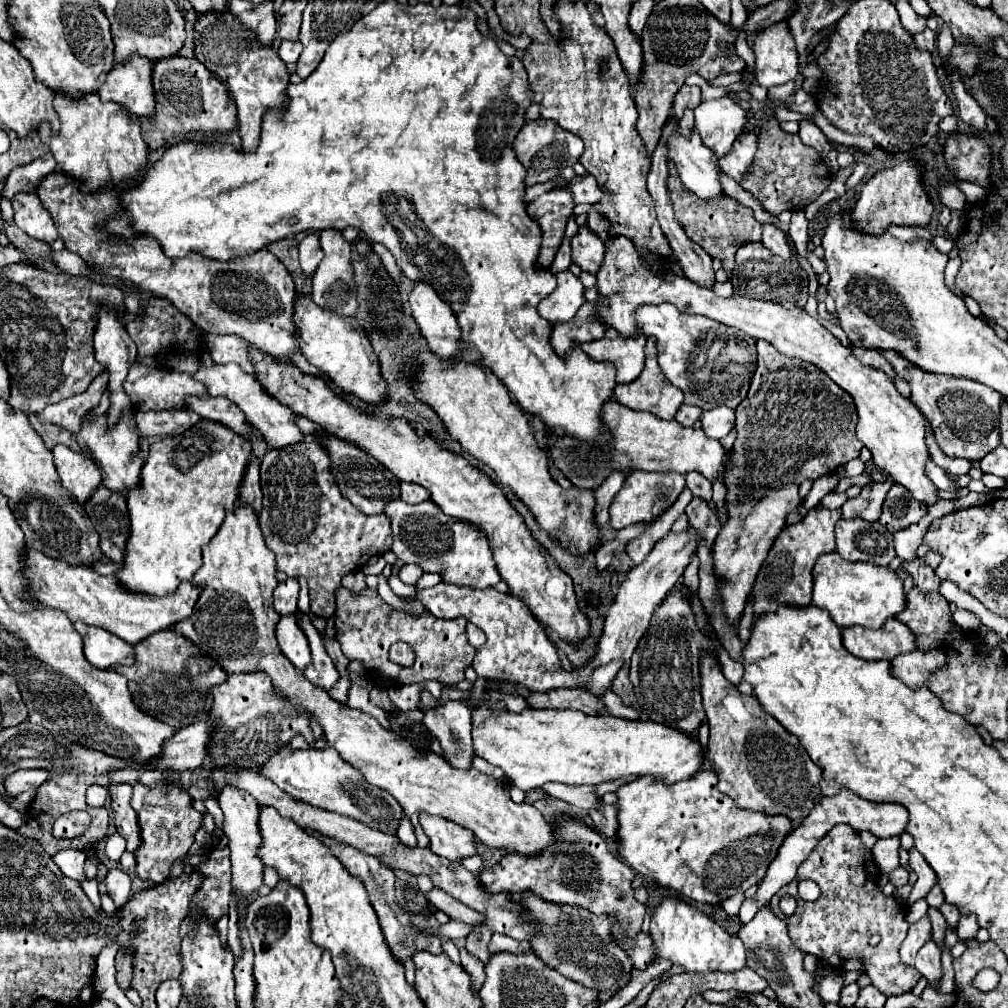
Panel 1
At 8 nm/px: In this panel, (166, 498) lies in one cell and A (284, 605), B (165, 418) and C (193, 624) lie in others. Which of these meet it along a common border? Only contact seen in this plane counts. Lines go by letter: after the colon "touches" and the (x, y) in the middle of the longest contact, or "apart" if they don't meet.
A: apart
B: touches (182, 432)
C: touches (210, 538)

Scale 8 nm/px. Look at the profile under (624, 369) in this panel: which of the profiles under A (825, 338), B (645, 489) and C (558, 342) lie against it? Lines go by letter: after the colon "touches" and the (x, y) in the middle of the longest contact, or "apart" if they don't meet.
A: touches (622, 334)
B: apart
C: touches (593, 340)

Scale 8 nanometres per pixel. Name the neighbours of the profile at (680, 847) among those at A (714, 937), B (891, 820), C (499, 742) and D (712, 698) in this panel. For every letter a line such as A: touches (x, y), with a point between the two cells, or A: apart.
A: touches (686, 899)
B: touches (776, 854)
C: touches (670, 783)
D: touches (740, 806)

